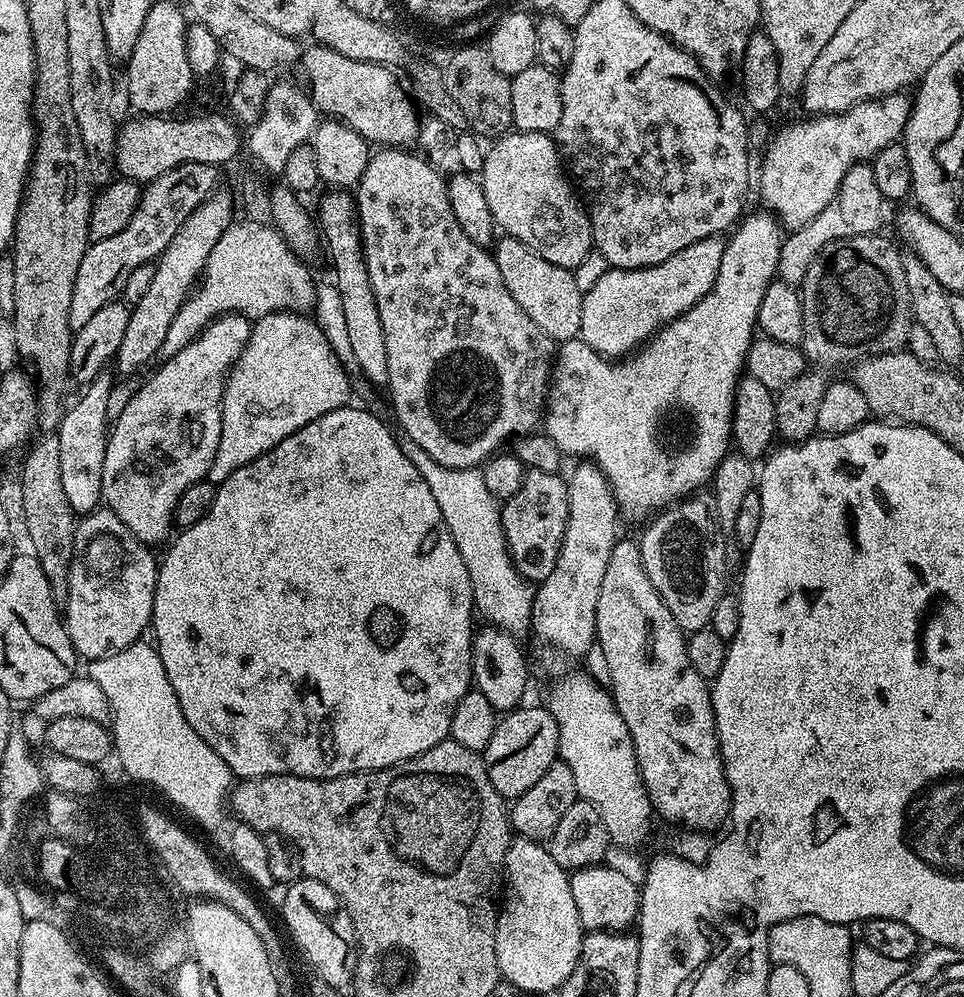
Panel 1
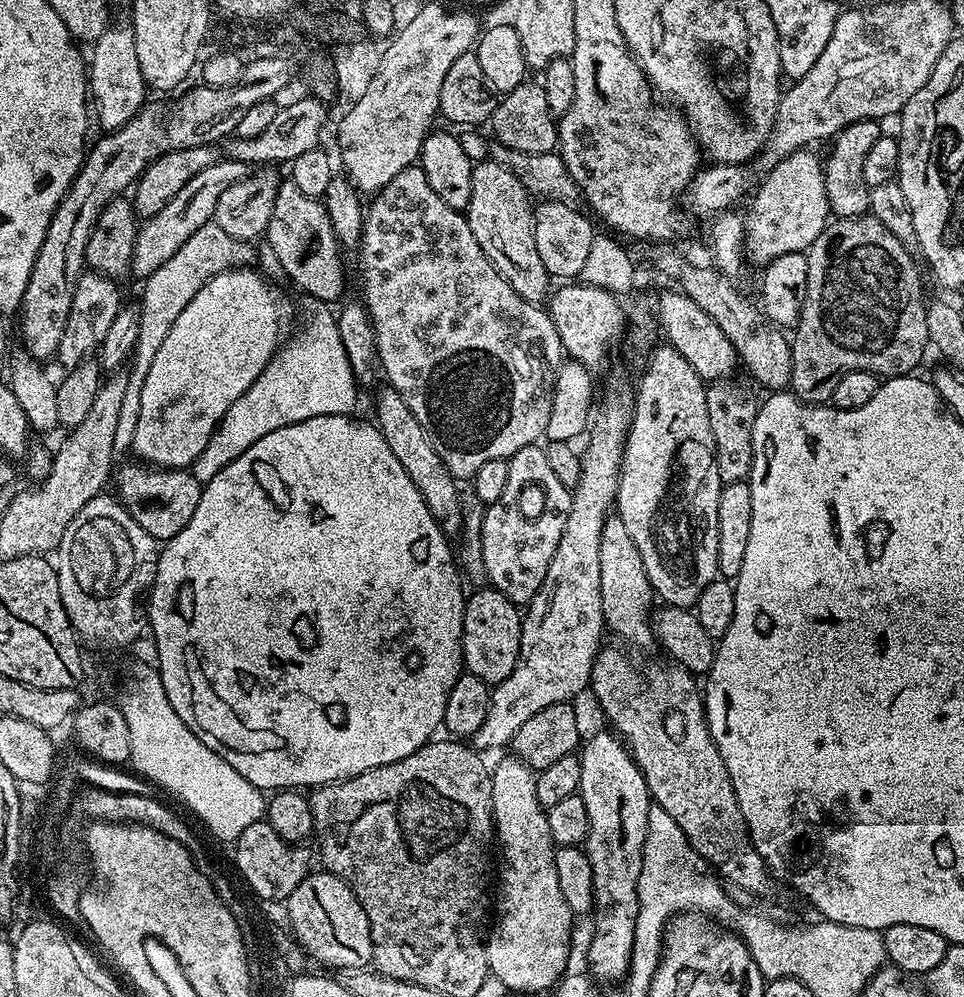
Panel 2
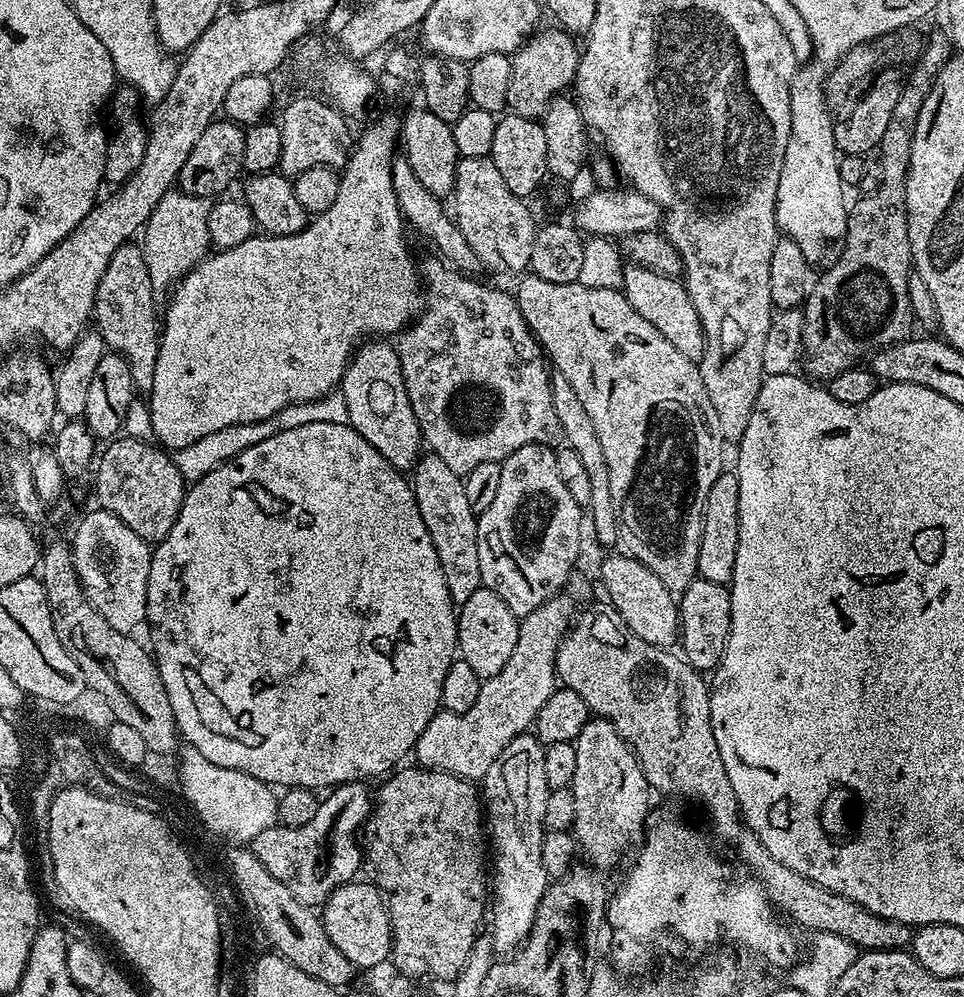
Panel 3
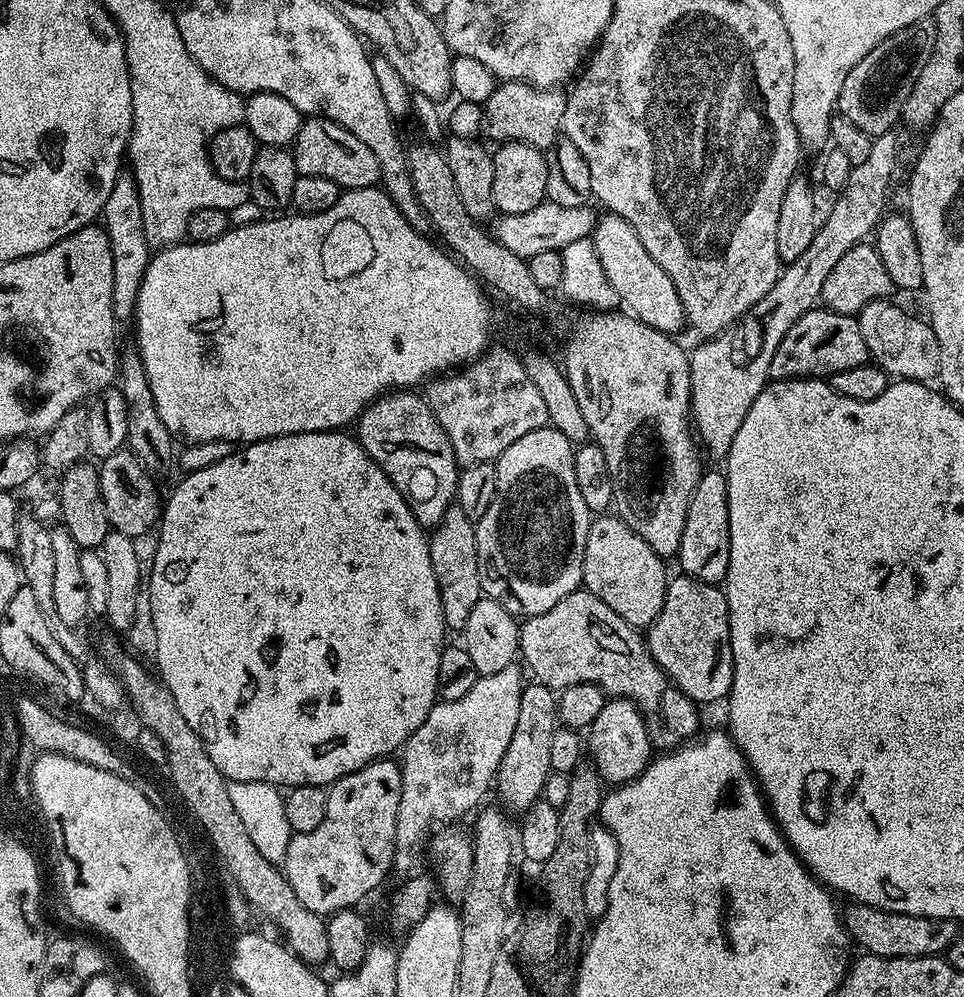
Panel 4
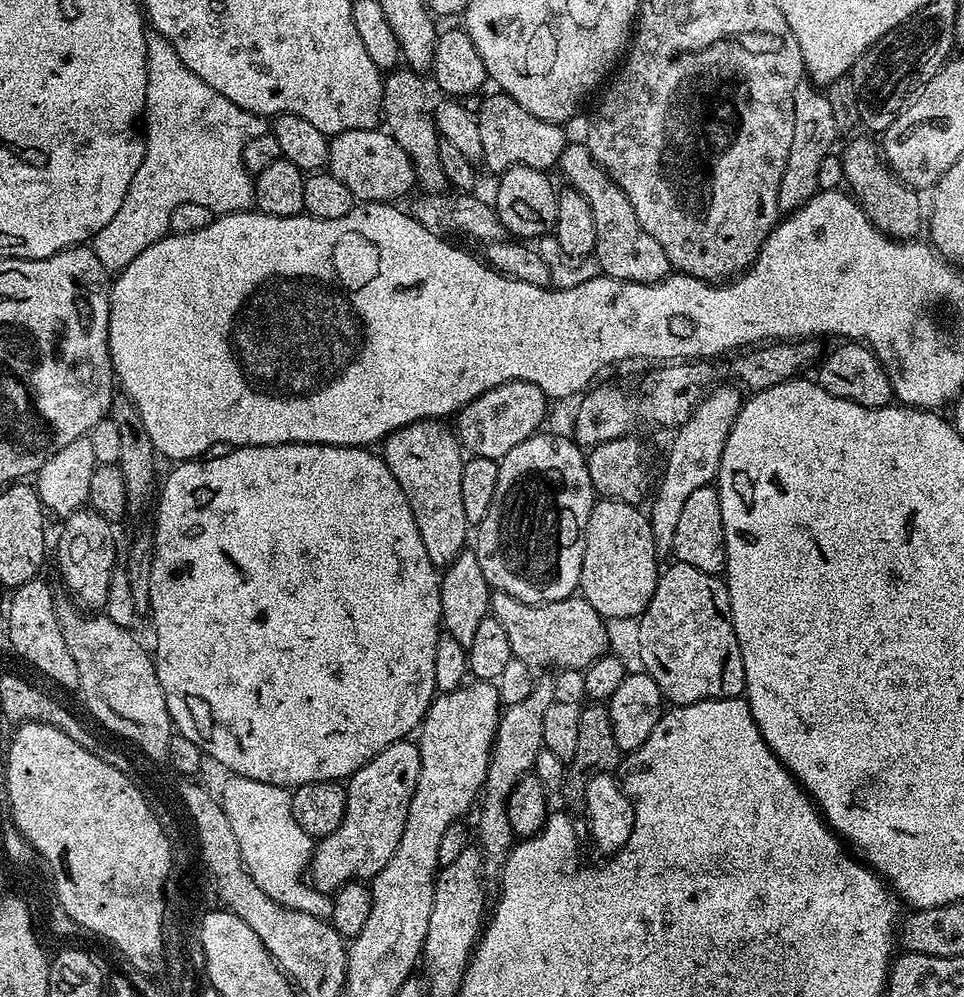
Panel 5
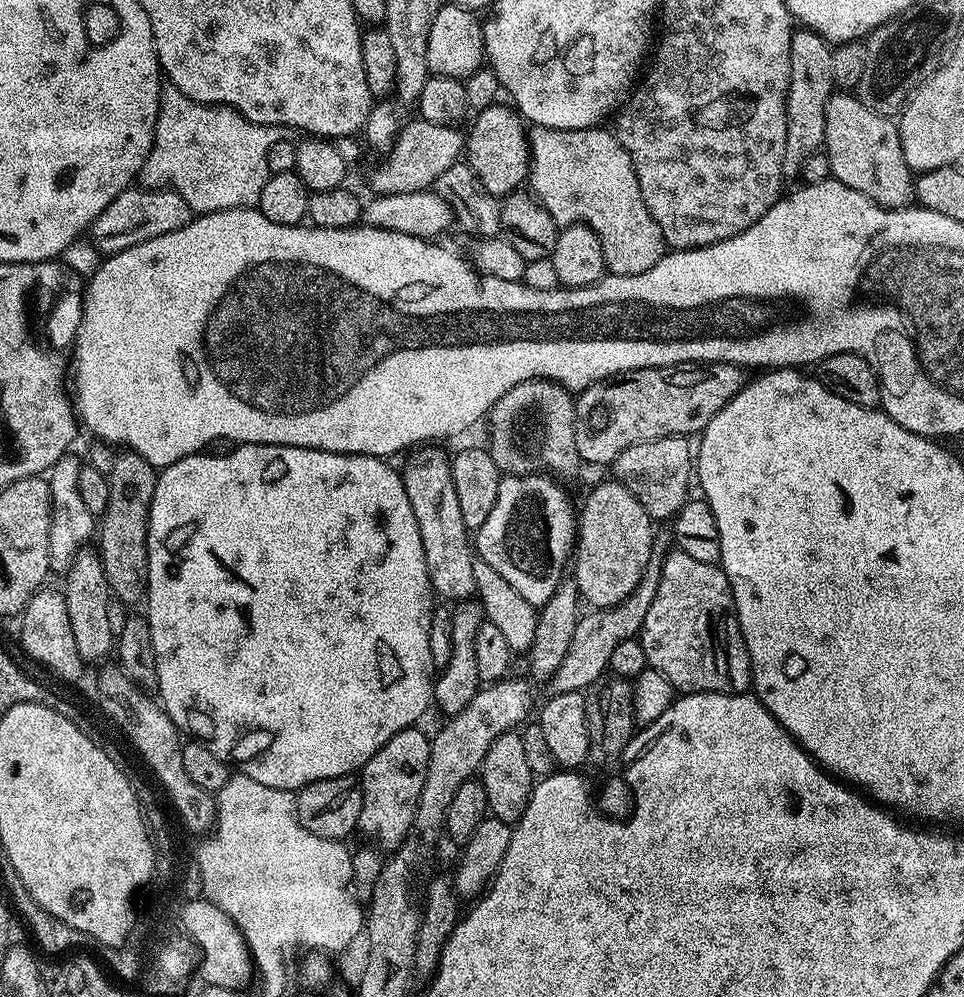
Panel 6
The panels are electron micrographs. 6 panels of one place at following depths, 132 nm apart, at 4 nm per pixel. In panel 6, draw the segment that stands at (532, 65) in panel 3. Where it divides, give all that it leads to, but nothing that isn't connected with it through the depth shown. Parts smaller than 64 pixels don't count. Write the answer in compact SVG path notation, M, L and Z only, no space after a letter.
M504 102L491 104L475 113L476 121L466 132L466 163L473 168L478 181L494 197L503 198L517 191L528 177L528 132L525 121L515 107Z

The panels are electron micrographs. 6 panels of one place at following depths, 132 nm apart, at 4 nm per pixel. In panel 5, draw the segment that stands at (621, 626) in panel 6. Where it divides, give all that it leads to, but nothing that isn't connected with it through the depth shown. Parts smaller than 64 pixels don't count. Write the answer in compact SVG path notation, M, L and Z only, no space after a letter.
M713 387L704 399L692 409L688 421L675 429L672 445L668 448L668 457L664 460L664 472L672 484L688 484L684 489L672 488L664 484L650 511L650 530L654 534L656 551L660 554L671 553L674 546L674 529L678 526L678 518L682 514L682 502L690 498L692 488L701 482L715 481L720 475L722 450L726 446L726 438L734 426L742 407L741 389Z

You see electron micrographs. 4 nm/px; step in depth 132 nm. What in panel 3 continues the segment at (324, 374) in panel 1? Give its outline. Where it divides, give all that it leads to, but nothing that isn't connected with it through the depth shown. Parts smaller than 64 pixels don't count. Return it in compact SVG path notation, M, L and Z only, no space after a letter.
M329 394L320 396L316 400L308 400L304 404L289 404L281 412L265 420L226 426L226 430L217 430L215 434L206 434L206 438L198 438L198 442L194 442L191 446L175 449L174 459L178 466L178 474L182 474L182 478L186 482L201 480L206 478L206 474L210 474L210 470L218 470L218 466L230 462L230 458L242 454L242 450L250 450L250 446L258 446L258 442L270 438L275 432L294 430L294 426L306 426L310 422L347 424L348 411L343 395Z

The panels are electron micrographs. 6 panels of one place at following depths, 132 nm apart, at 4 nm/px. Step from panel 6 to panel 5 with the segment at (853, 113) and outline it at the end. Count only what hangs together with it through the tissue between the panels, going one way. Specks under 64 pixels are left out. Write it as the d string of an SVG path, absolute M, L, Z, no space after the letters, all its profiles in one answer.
M860 136L845 146L840 156L844 171L844 184L860 209L868 216L869 222L886 236L894 240L910 240L919 237L926 224L926 212L920 209L921 193L908 187L888 167L879 143Z

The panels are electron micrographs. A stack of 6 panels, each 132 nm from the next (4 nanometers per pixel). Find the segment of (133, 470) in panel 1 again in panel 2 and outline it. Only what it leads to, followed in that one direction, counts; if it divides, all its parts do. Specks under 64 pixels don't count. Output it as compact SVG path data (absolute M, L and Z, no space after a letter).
M248 266L234 268L231 272L223 272L210 278L210 282L206 282L206 286L202 286L202 290L198 290L198 294L194 294L194 298L190 298L190 306L186 306L186 310L182 310L182 314L178 314L178 318L174 318L174 326L170 326L170 334L166 334L162 346L158 346L158 354L154 354L154 362L150 362L150 374L146 374L146 382L142 382L142 407L138 409L138 424L134 426L131 447L133 453L137 452L141 456L137 456L141 461L165 470L191 469L198 454L202 454L202 450L206 450L206 442L210 442L210 438L216 427L219 426L221 418L226 414L226 410L230 410L230 406L234 406L234 402L238 402L238 398L242 394L246 394L246 390L250 390L250 386L258 378L258 374L262 374L262 370L268 365L268 359L271 358L273 351L280 347L282 343L280 300L268 289L267 282L258 273L251 272L252 270Z

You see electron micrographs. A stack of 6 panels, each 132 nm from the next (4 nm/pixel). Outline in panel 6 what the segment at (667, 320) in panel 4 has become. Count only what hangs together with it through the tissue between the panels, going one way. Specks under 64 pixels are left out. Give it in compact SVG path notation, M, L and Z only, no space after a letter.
M604 126L574 130L533 127L528 132L528 147L527 187L552 216L582 218L595 230L602 242L605 269L611 275L642 274L664 257L664 235L642 202L634 162L615 131L607 132Z

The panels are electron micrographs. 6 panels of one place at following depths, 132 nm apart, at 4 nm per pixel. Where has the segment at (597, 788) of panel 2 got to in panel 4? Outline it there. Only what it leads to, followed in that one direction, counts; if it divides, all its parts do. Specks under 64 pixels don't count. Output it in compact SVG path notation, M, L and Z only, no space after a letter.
M619 698L605 699L598 718L594 718L592 727L586 732L586 748L592 757L591 763L605 785L626 784L643 774L654 756L652 739L648 736L648 727L644 716L629 700Z

